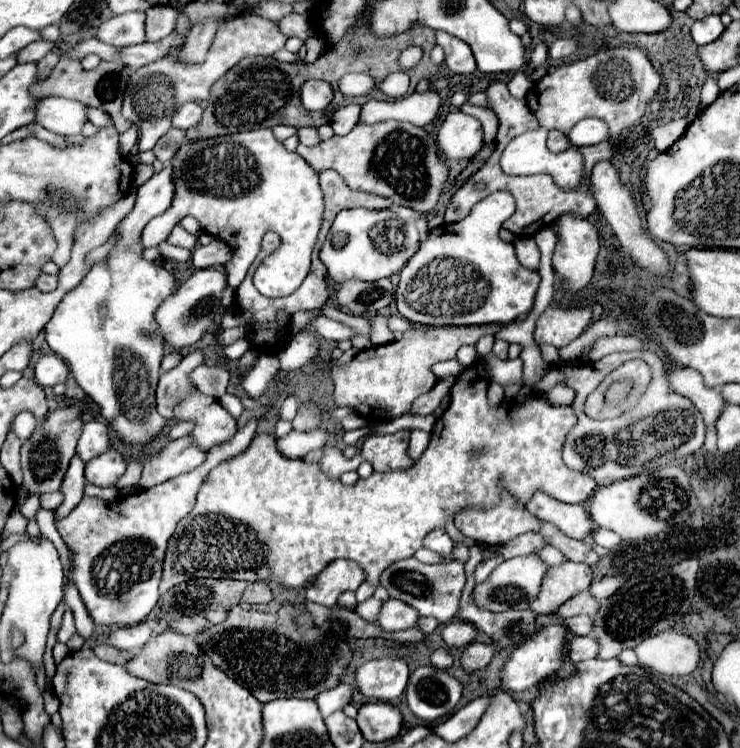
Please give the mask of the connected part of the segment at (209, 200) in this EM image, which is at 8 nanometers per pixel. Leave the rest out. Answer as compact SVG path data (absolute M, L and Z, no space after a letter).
M260 128L198 142L186 140L172 158L172 166L176 184L174 202L142 230L140 244L144 248L158 246L174 224L184 216L194 216L204 232L238 250L238 260L226 262L228 284L236 288L258 256L266 232L258 235L267 228L282 238L282 248L256 268L254 286L268 298L288 296L298 290L310 271L312 248L322 226L324 200L318 174L296 152L288 152L270 128Z

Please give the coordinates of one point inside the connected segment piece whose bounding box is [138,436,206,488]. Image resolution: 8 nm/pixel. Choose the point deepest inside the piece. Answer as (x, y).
(180, 456)

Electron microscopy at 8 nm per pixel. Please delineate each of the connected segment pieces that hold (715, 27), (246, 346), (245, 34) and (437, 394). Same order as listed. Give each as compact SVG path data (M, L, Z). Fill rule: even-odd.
M706 16L702 20L696 20L692 26L692 38L698 46L710 44L724 32L724 24L720 22L720 16Z
M244 338L242 340L236 340L234 344L230 344L230 346L226 346L224 348L224 354L226 354L226 358L230 358L230 360L238 360L246 350L250 350L252 346L250 346L250 342L246 342Z
M240 14L228 22L222 22L214 42L208 48L208 58L202 64L186 64L178 58L182 48L172 48L164 58L146 64L132 72L124 92L122 114L140 128L138 148L140 152L152 150L158 138L172 126L172 114L186 102L208 100L210 88L218 82L232 66L248 56L272 56L286 44L286 36L278 32L276 22L264 20L254 14Z
M450 378L450 380L446 380L446 382L438 382L428 394L422 394L420 398L414 400L410 414L422 414L422 416L432 414L432 412L438 408L442 396L446 396L446 394L450 392L452 384L454 384L454 378Z

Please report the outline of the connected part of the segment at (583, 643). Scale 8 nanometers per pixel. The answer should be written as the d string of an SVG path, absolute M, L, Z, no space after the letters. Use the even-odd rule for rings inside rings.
M578 634L576 638L572 638L570 642L570 660L574 664L582 662L582 660L590 660L598 656L598 640L594 636L587 636L589 634Z

